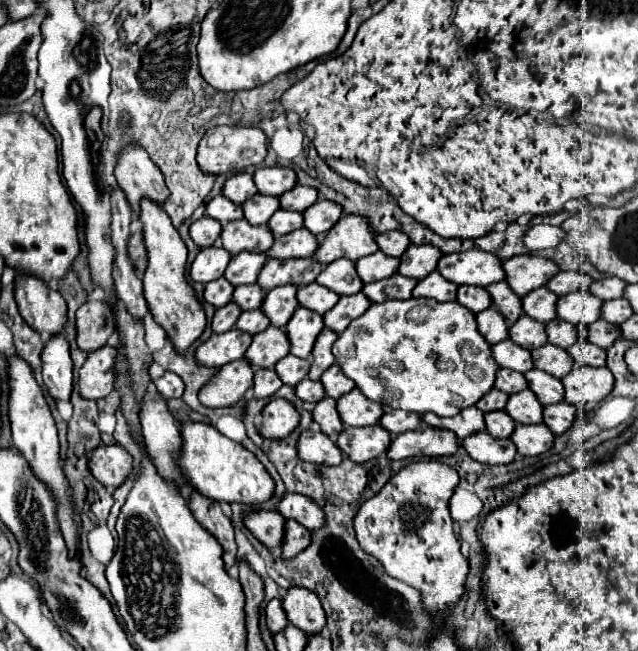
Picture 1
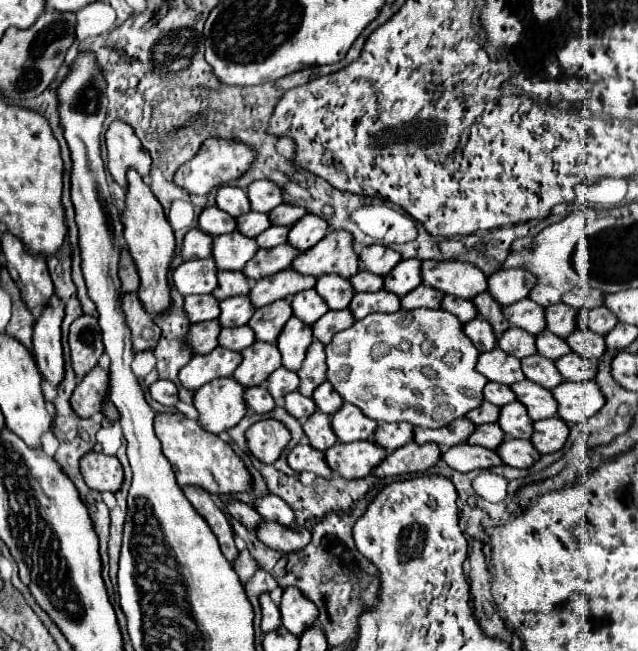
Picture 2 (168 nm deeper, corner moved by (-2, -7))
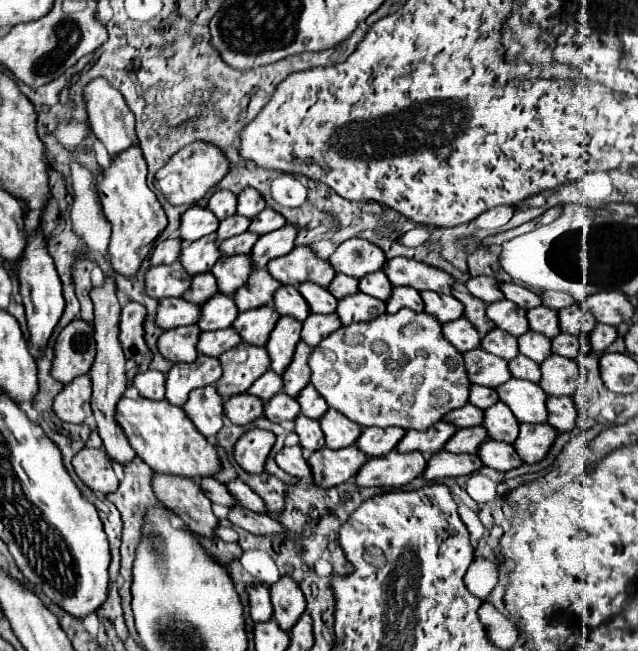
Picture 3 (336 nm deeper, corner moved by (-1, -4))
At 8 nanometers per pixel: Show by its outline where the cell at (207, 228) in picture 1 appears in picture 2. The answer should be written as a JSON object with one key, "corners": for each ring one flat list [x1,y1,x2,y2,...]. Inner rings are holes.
{"corners":[[199,227,191,229,181,245,181,255,185,261,189,259,205,259,211,253,211,237,207,233,199,233]]}

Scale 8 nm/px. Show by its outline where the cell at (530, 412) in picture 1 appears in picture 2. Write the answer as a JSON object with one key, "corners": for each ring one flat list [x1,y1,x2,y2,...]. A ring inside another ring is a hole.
{"corners":[[519,401,503,405,497,423,507,437,531,439,531,419,527,417,527,411,523,409,523,405,519,405]]}

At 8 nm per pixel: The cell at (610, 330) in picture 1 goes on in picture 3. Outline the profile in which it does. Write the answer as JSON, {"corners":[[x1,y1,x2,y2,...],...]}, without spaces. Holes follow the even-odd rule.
{"corners":[[558,334,552,340,552,352,566,356,570,360,576,360,580,356,580,338,578,336,570,336,570,334]]}

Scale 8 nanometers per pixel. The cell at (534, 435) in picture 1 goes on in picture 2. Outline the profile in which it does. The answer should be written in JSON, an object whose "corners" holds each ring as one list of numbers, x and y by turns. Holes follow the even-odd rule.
{"corners":[[505,439,497,447,497,455,505,465,515,469,529,469,535,461,539,461,539,453,535,453,531,441,519,441,519,439]]}

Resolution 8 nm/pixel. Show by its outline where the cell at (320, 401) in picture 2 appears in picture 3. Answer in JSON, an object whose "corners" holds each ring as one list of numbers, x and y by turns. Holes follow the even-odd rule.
{"corners":[[308,384,308,386,300,392,300,396,298,396,296,400,300,402,300,408,302,408,302,412,304,412,308,418,320,420,320,418,326,414,326,410,328,410,326,400,318,394,318,390,314,390,312,384]]}

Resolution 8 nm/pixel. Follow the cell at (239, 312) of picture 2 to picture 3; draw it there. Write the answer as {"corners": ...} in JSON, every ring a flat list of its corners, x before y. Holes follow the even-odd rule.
{"corners":[[216,294,202,304,202,316,198,320,198,326,200,330,230,328,236,316,238,316,238,306,234,306,234,300,230,296]]}

